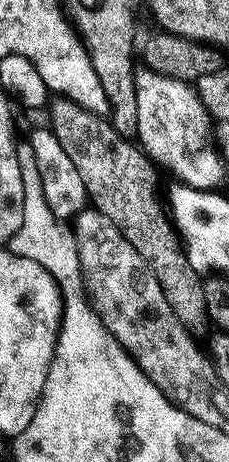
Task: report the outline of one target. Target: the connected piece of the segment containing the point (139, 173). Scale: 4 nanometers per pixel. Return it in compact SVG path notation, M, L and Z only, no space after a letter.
M54 97L48 103L48 114L48 125L63 152L67 152L71 164L75 164L75 169L79 171L85 197L92 209L107 216L107 220L119 228L127 244L143 256L147 268L155 280L159 280L159 288L163 288L163 296L167 296L167 304L171 304L171 312L175 312L177 319L190 328L206 325L202 279L198 271L187 264L174 229L156 202L154 163L130 139L120 138L108 117L84 110L69 98Z

